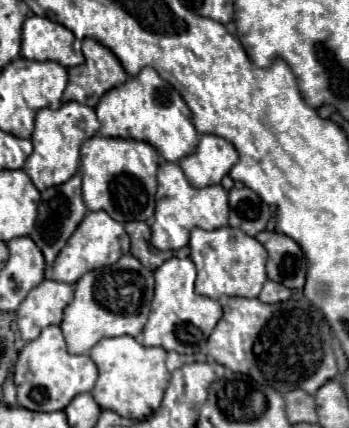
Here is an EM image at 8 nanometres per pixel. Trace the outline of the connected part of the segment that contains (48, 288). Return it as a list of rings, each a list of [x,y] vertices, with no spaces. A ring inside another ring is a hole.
[[[44,280],[32,288],[16,312],[22,340],[30,342],[38,338],[46,326],[60,324],[62,312],[72,302],[72,296],[74,288],[56,280]]]

